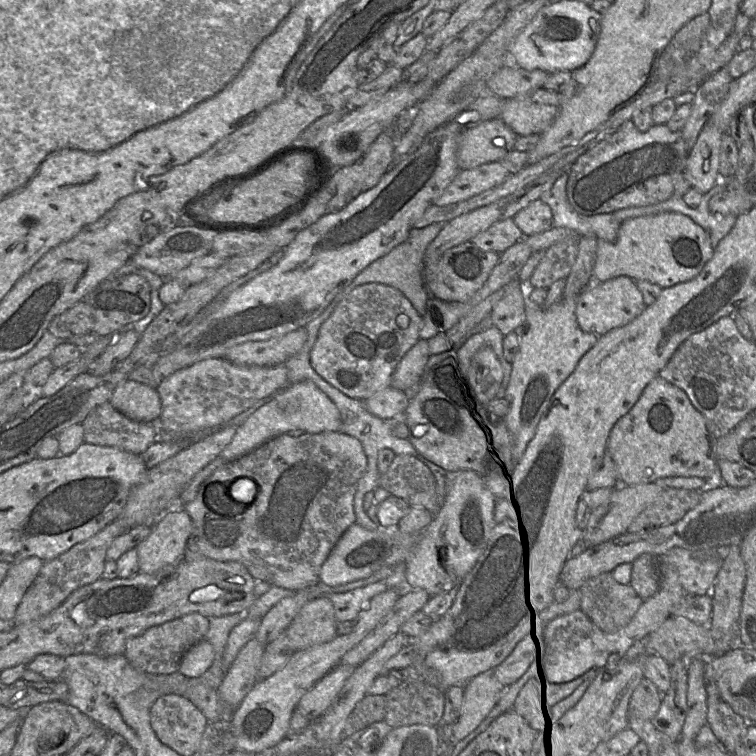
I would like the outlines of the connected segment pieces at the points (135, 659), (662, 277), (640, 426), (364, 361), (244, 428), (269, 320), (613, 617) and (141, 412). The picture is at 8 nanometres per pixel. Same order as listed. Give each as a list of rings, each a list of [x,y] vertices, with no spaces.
[[[193,612],[161,625],[153,626],[139,636],[132,637],[126,641],[123,656],[136,669],[149,674],[172,674],[178,671],[180,662],[186,653],[196,643],[206,639],[209,630],[209,618]]]
[[[661,212],[629,218],[620,225],[613,241],[598,240],[593,267],[593,281],[604,281],[620,275],[637,280],[647,280],[662,289],[696,277],[712,258],[714,248],[708,233],[690,217],[679,212]]]
[[[656,376],[643,390],[635,405],[611,430],[607,452],[613,459],[622,486],[655,483],[669,477],[719,479],[716,441],[708,431],[703,415],[692,405],[686,393],[661,376]]]
[[[380,283],[362,284],[345,295],[330,317],[321,325],[310,351],[310,364],[332,387],[351,399],[364,401],[385,390],[386,381],[395,366],[418,341],[417,311],[401,292]]]
[[[310,380],[286,385],[276,393],[273,399],[259,407],[245,422],[237,427],[230,443],[220,452],[225,462],[238,459],[255,450],[268,440],[292,430],[301,430],[309,434],[339,432],[342,420],[335,404]]]
[[[447,123],[436,128],[434,131],[430,132],[424,137],[416,151],[403,158],[395,165],[392,165],[381,177],[377,185],[359,194],[341,210],[322,216],[315,223],[300,231],[286,246],[284,256],[278,262],[278,264],[259,274],[233,291],[225,300],[222,301],[215,311],[207,314],[204,319],[197,323],[187,334],[183,336],[178,345],[172,350],[172,362],[176,364],[176,369],[182,369],[191,366],[192,364],[207,358],[223,357],[229,348],[247,341],[262,341],[281,336],[298,328],[305,327],[311,320],[320,315],[339,293],[339,291],[349,284],[361,270],[363,270],[373,261],[388,254],[394,247],[401,244],[408,238],[415,222],[423,216],[426,209],[433,204],[433,202],[443,193],[443,191],[459,173],[460,168],[457,163],[457,149],[459,137],[462,131],[464,131],[464,129],[462,129],[456,123]]]
[[[611,572],[590,578],[580,591],[580,608],[606,632],[626,626],[644,602],[629,583],[618,583]]]
[[[125,380],[113,391],[111,405],[129,419],[157,423],[161,415],[161,400],[156,388]]]

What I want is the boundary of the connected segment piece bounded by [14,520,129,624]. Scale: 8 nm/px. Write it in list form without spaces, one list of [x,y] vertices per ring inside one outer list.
[[[115,520],[89,539],[72,546],[55,559],[44,561],[38,575],[17,607],[15,624],[24,624],[42,618],[59,607],[75,590],[101,579],[107,561],[107,549],[116,537],[128,529],[123,521]]]

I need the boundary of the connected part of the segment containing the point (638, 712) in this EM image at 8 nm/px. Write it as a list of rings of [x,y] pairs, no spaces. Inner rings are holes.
[[[644,677],[630,698],[628,719],[632,716],[636,720],[652,720],[662,702],[662,696],[654,683]]]

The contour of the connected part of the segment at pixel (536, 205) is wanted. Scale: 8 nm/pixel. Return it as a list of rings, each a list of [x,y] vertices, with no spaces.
[[[541,198],[530,202],[526,207],[521,209],[515,214],[514,219],[524,237],[553,227],[552,209]]]

